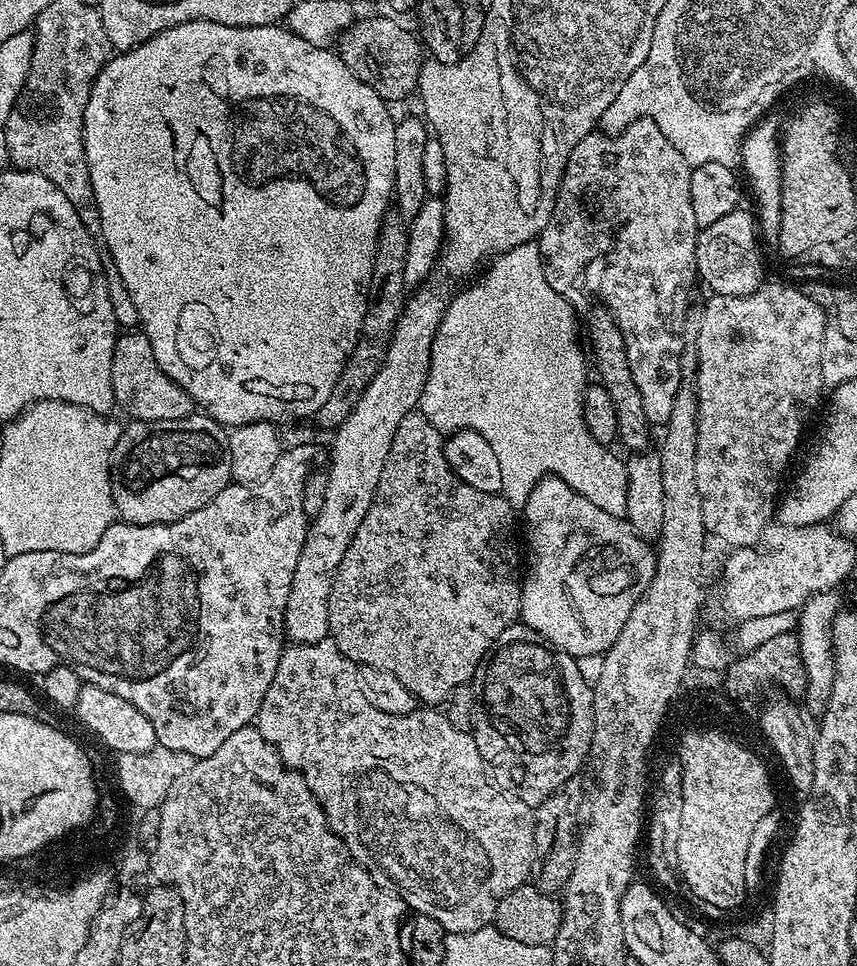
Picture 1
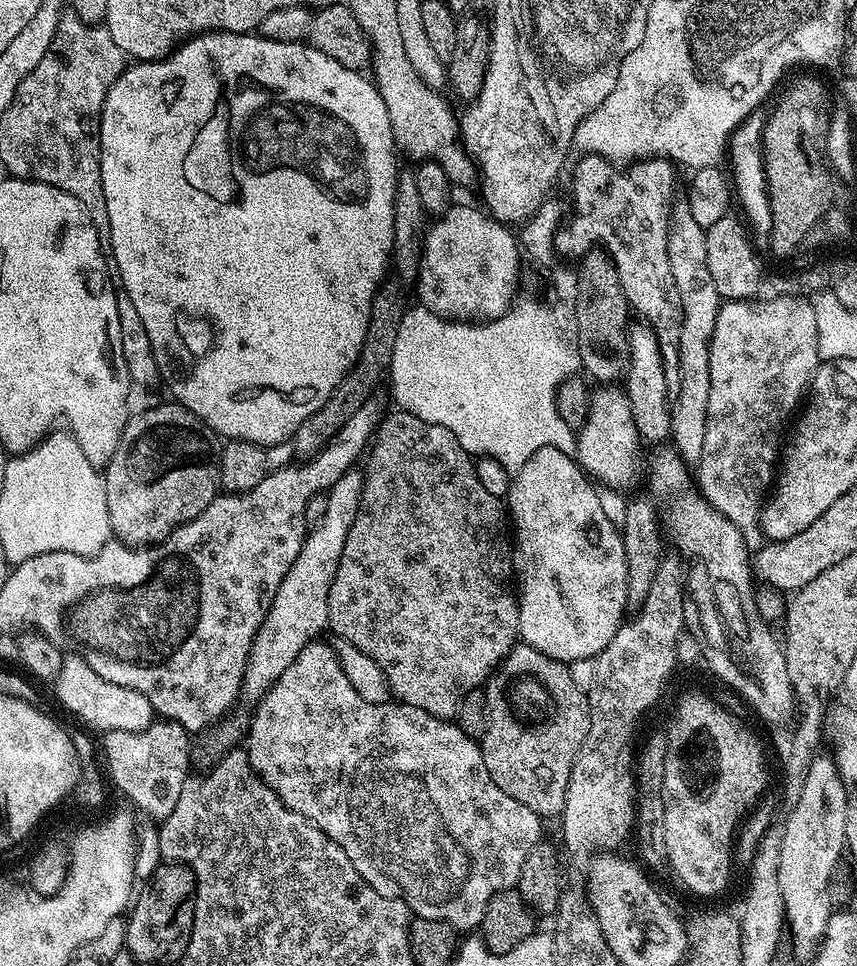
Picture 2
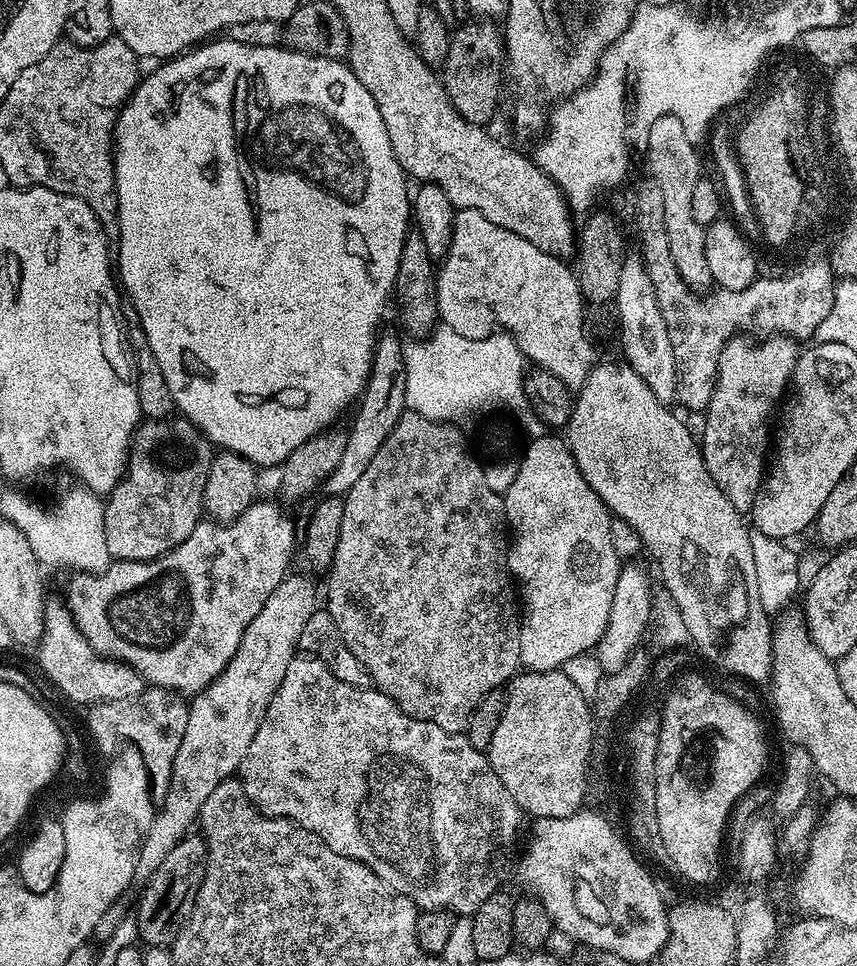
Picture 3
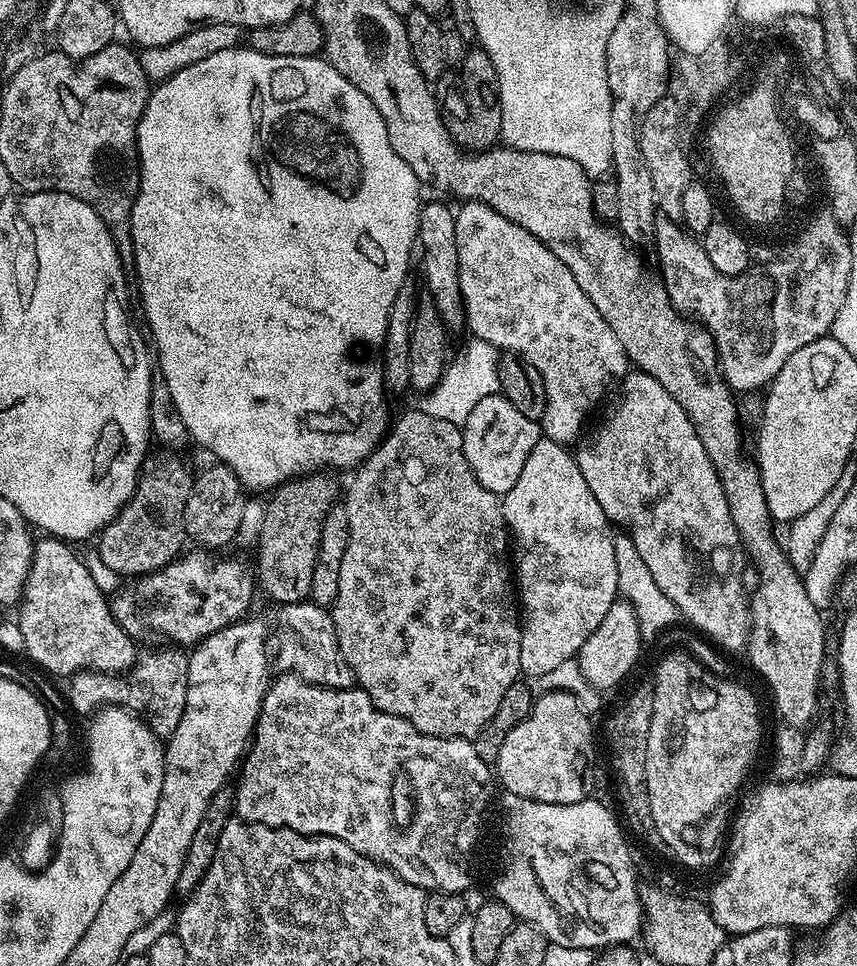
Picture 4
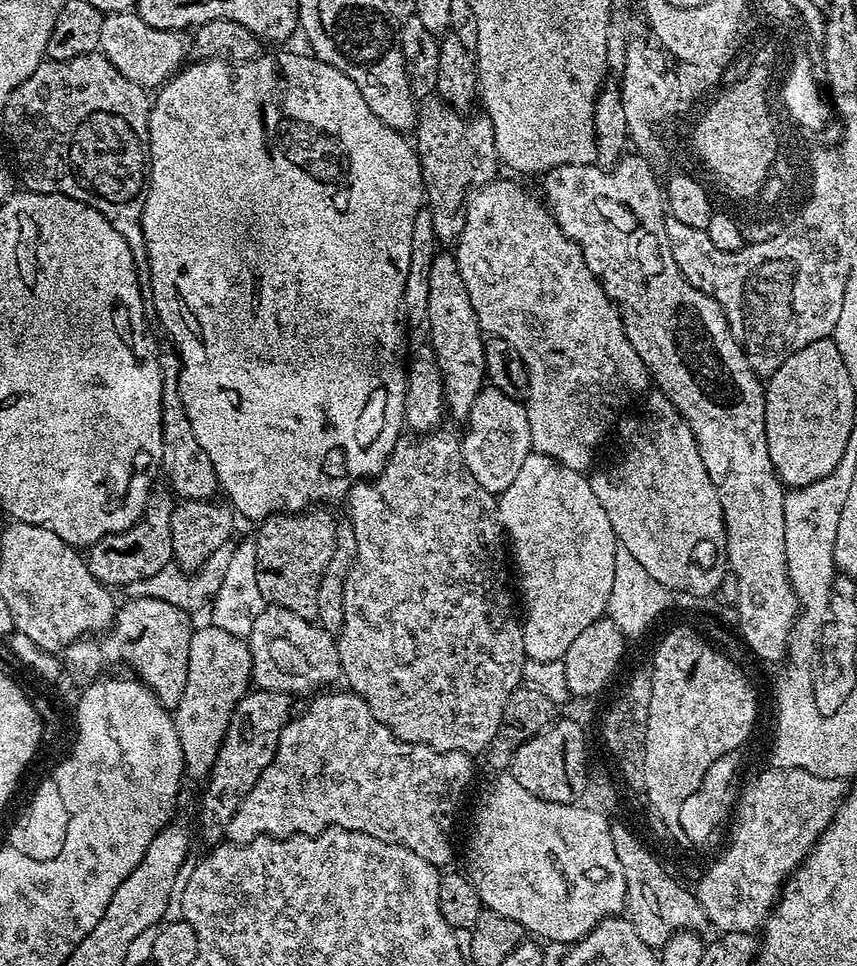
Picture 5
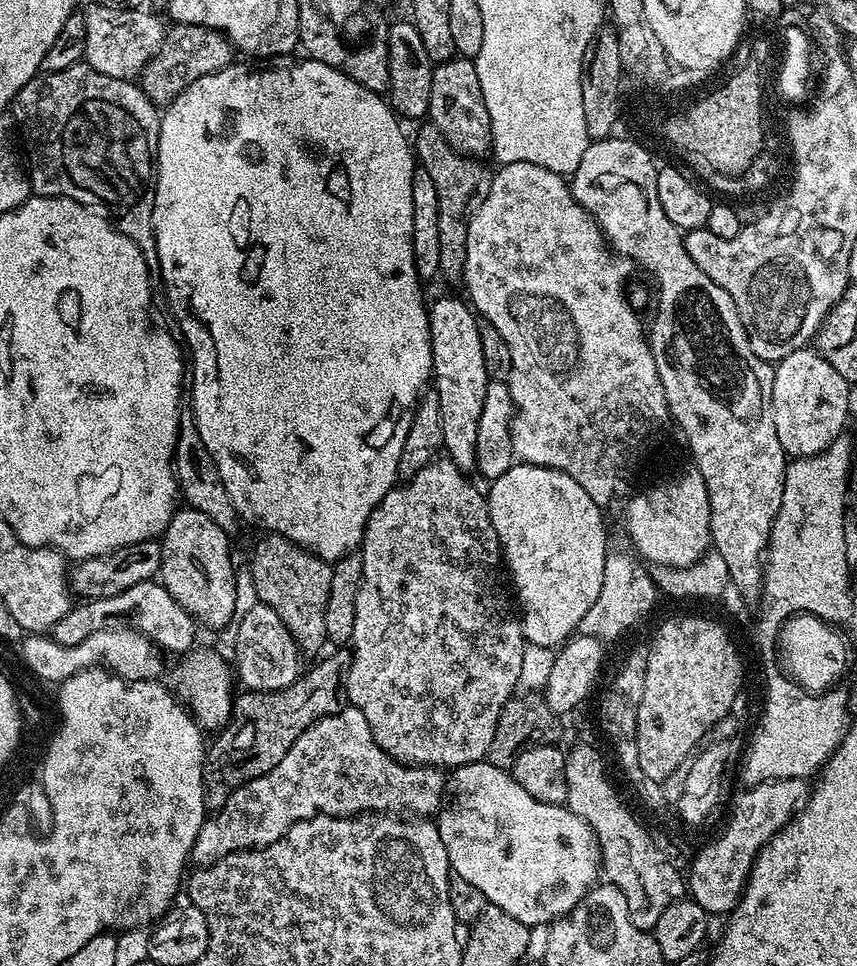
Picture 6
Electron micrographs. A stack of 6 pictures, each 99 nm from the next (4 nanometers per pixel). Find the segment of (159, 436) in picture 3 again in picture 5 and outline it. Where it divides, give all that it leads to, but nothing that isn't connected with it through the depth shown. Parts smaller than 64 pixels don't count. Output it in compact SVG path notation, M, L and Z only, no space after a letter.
M153 491L143 516L124 532L110 532L87 549L86 559L90 574L98 582L112 590L122 590L130 582L150 578L162 570L162 566L173 563L170 518L174 507L171 491Z

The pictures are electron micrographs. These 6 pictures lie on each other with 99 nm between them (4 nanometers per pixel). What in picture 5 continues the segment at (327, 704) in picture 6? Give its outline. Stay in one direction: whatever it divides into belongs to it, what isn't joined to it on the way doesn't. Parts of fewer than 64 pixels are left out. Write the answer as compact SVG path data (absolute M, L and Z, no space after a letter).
M249 690L244 693L232 712L230 726L227 728L227 734L224 735L222 746L215 756L214 766L206 777L203 790L198 806L198 830L200 832L199 839L205 845L215 846L225 839L231 818L234 811L242 802L242 798L246 796L254 786L254 782L258 782L258 778L262 774L262 770L271 762L276 753L276 743L280 740L280 731L283 730L285 724L288 723L293 715L292 709L293 697L286 692L265 692L263 690Z

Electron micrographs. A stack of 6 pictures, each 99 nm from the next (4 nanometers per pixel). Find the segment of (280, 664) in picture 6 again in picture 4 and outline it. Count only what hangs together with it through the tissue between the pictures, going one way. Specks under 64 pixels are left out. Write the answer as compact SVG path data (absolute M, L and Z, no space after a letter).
M311 602L298 604L286 604L279 609L280 621L274 624L274 660L281 664L285 673L293 676L300 676L306 682L317 684L323 688L355 688L357 687L354 678L354 670L342 658L342 650L338 646L338 634L332 621L332 614L329 609L320 608Z

